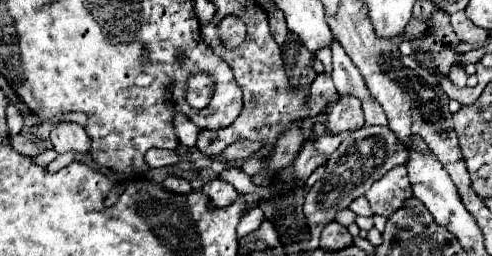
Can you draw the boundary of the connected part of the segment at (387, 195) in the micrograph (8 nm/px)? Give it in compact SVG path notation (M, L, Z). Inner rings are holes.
M397 166L393 170L389 170L389 174L385 174L381 180L377 180L367 190L365 196L371 204L373 214L389 218L393 212L397 212L405 204L405 200L409 200L413 196L413 190L411 190L409 178L407 178L407 168Z

